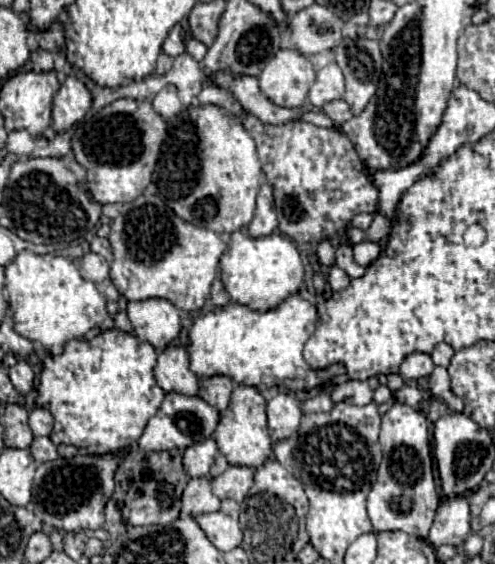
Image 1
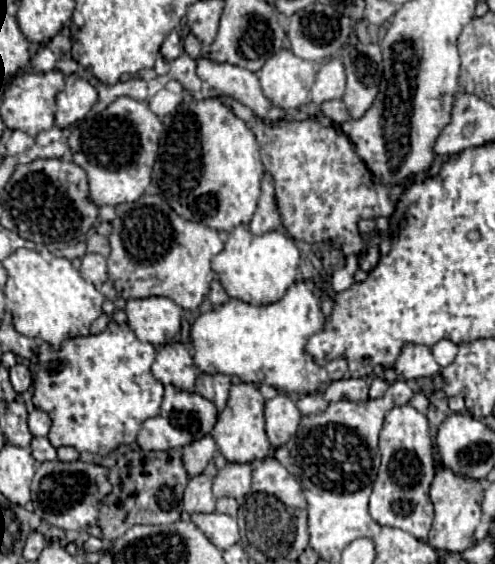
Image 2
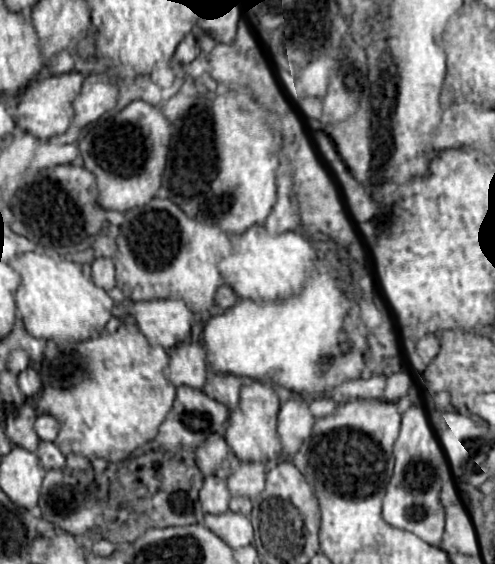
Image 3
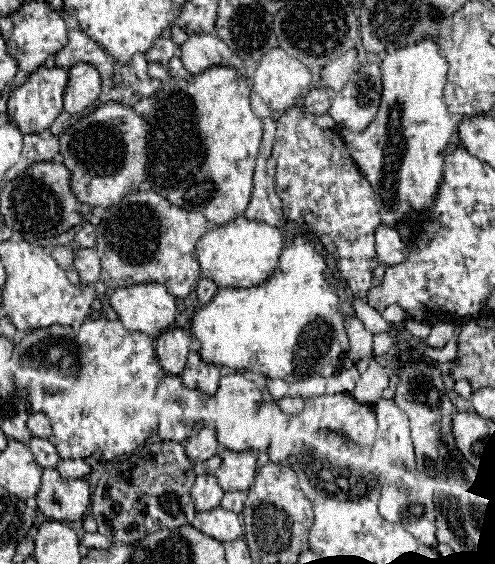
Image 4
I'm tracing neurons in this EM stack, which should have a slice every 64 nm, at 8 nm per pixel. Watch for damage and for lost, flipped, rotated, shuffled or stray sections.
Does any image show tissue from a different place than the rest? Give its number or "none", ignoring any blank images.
none

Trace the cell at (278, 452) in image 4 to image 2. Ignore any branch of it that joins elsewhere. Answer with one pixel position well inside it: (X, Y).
(282, 417)

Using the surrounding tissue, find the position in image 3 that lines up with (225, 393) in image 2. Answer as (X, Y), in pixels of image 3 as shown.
(238, 396)

